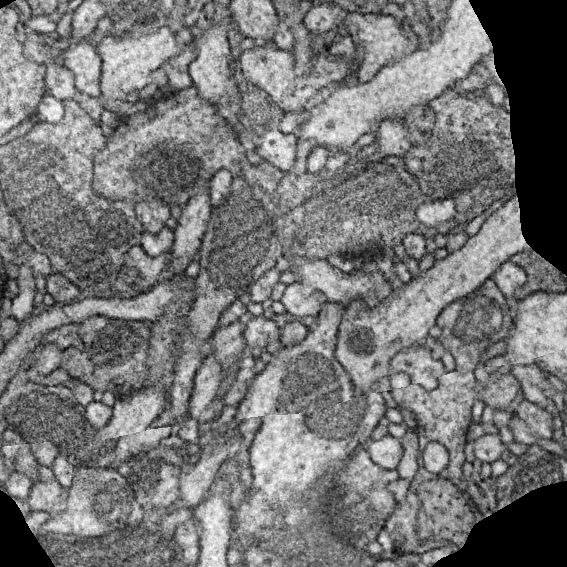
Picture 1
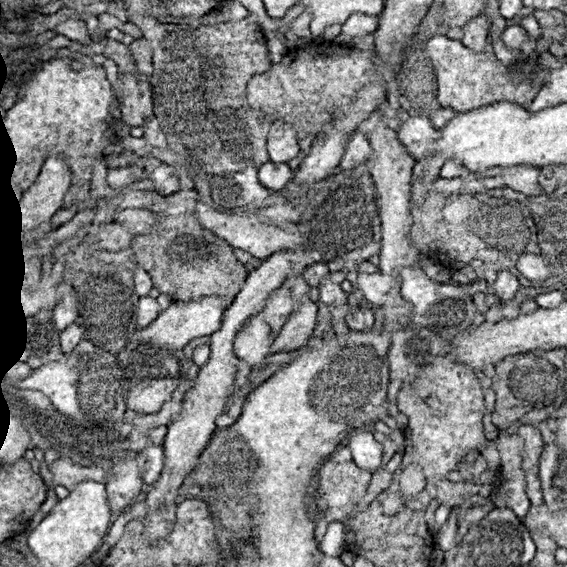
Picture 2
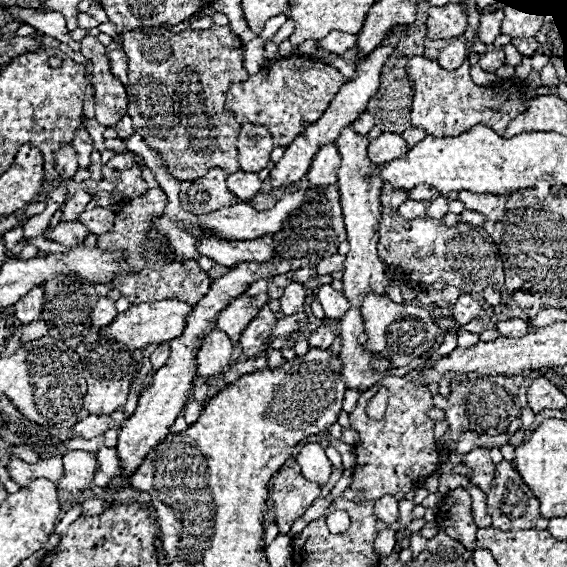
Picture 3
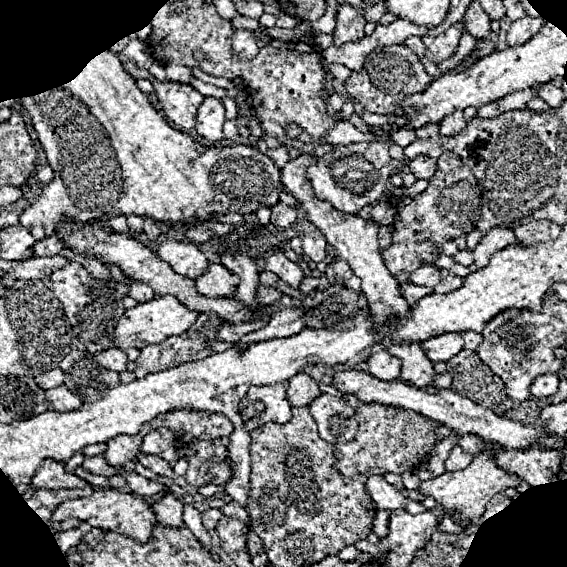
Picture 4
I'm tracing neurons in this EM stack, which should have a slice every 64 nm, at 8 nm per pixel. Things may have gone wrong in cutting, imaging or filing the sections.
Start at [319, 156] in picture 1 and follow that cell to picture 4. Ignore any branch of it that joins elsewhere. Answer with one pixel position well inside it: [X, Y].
[448, 283]

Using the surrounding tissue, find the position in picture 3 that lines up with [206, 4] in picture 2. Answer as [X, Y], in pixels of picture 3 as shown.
[187, 9]

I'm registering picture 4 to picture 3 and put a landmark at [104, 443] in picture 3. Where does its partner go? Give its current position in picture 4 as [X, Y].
[45, 246]

